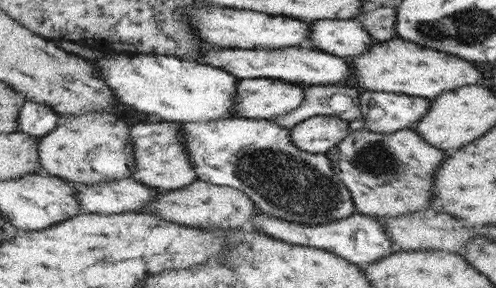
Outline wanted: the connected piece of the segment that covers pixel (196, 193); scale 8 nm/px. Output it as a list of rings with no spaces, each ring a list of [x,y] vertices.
[[[196,179],[193,183],[173,191],[161,191],[157,202],[153,202],[145,212],[160,216],[162,220],[192,226],[194,228],[243,228],[248,227],[257,208],[241,190],[218,186]]]

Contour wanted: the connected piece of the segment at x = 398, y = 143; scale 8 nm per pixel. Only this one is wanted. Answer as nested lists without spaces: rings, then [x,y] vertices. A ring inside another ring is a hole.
[[[414,128],[392,133],[353,130],[326,156],[333,162],[338,178],[346,185],[356,204],[356,212],[368,216],[410,215],[430,204],[432,172],[444,160],[444,152],[430,148]]]

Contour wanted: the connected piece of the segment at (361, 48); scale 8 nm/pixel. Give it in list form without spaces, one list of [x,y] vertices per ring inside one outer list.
[[[358,18],[318,19],[310,23],[313,29],[313,46],[317,51],[338,57],[353,58],[364,53],[374,38],[364,30]]]

